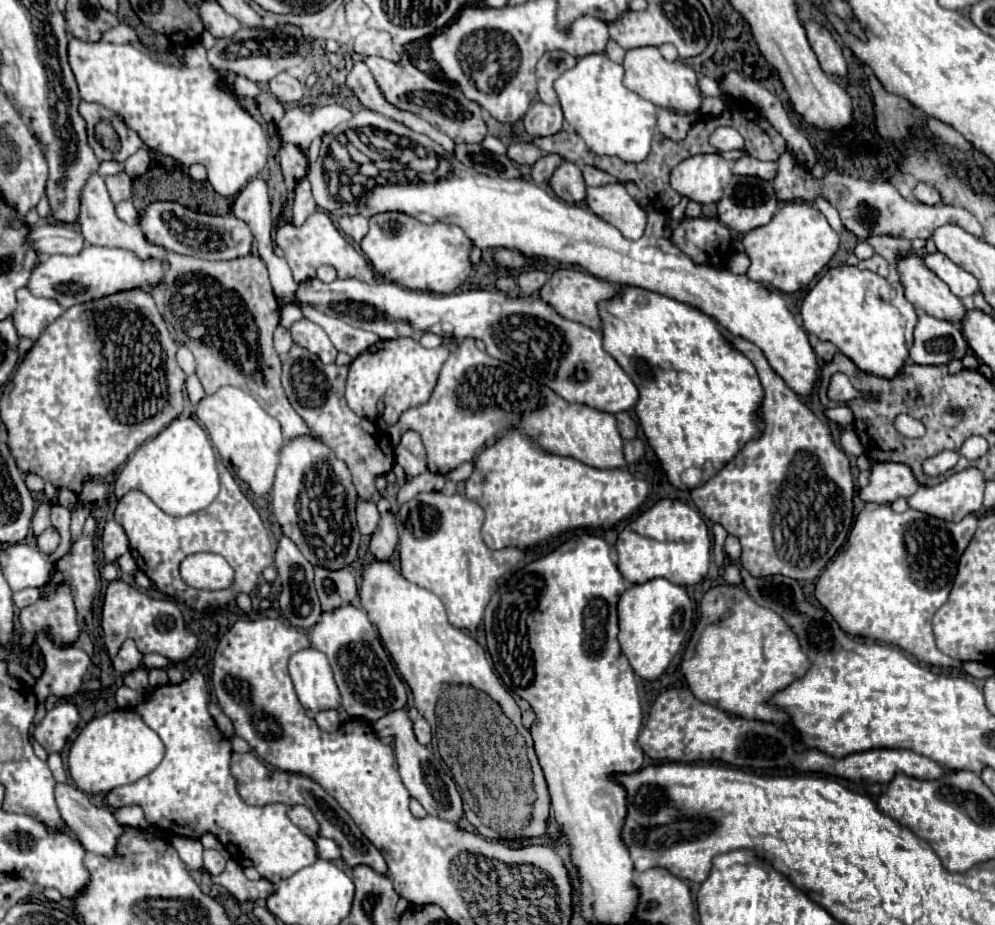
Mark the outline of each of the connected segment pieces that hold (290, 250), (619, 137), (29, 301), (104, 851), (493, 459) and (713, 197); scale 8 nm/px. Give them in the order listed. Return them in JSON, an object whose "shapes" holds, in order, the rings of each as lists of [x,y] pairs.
{"shapes":[[[[323,211],[309,215],[301,227],[297,227],[293,223],[281,223],[275,229],[275,243],[283,249],[285,259],[289,263],[297,283],[303,279],[315,277],[315,271],[321,265],[333,265],[341,279],[355,277],[355,279],[365,281],[365,283],[375,283],[375,275],[373,275],[373,269],[367,263],[367,259],[363,255],[359,255],[357,246],[351,245],[347,239],[341,237],[341,233],[333,225],[331,217]]],[[[605,53],[581,57],[577,65],[555,81],[555,91],[565,119],[595,155],[617,155],[627,163],[643,161],[649,155],[655,135],[657,107],[623,85],[625,69]]],[[[21,287],[17,291],[17,309],[13,313],[13,323],[19,337],[37,341],[45,327],[53,323],[53,319],[59,319],[63,313],[65,309],[59,303],[53,303],[53,299],[35,297],[27,287]]],[[[57,783],[55,787],[55,797],[57,797],[57,807],[61,813],[61,819],[65,821],[65,825],[69,827],[69,831],[81,841],[81,845],[97,855],[107,855],[113,857],[113,847],[115,847],[115,839],[123,833],[123,827],[117,823],[117,819],[113,817],[113,813],[105,807],[95,807],[89,797],[77,789],[75,785],[63,785]]],[[[511,429],[497,439],[495,445],[483,449],[473,461],[473,473],[465,481],[467,499],[479,503],[485,509],[483,539],[489,549],[519,547],[527,549],[537,541],[555,537],[563,531],[579,527],[613,527],[615,523],[633,515],[641,503],[645,503],[649,487],[645,481],[631,475],[627,469],[595,469],[573,457],[561,457],[543,451],[519,429]]],[[[719,153],[693,155],[671,171],[671,187],[697,203],[717,203],[733,177],[729,161]]]]}

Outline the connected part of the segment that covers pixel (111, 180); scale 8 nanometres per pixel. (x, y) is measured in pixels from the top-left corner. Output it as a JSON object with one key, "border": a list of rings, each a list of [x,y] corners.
{"border":[[[125,171],[105,177],[105,185],[107,185],[107,191],[109,191],[113,203],[119,203],[123,199],[131,199],[131,177]]]}

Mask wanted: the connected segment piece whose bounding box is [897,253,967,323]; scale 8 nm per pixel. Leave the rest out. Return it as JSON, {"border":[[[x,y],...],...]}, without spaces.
{"border":[[[909,253],[907,257],[901,257],[897,271],[907,299],[919,311],[951,323],[961,323],[965,319],[967,305],[951,293],[945,281],[925,267],[919,255]]]}

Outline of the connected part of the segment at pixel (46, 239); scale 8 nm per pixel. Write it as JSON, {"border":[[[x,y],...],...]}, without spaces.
{"border":[[[47,223],[33,227],[29,233],[29,245],[41,255],[77,255],[85,247],[85,237],[77,223]]]}

